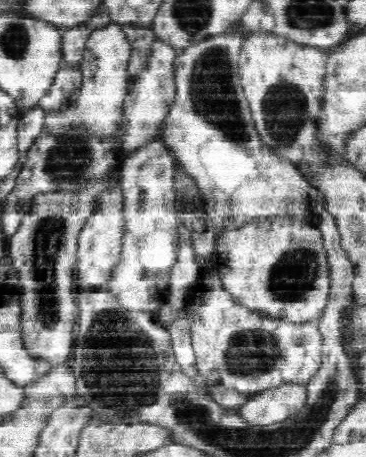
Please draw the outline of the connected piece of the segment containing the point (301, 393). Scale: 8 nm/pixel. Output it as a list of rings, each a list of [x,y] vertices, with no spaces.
[[[284,383],[251,395],[240,416],[252,425],[268,425],[292,417],[307,401],[308,384]]]

